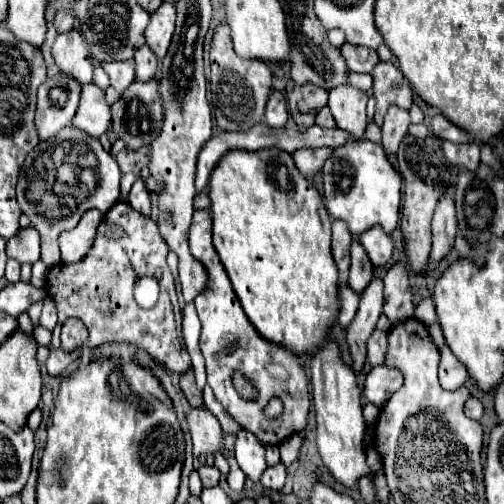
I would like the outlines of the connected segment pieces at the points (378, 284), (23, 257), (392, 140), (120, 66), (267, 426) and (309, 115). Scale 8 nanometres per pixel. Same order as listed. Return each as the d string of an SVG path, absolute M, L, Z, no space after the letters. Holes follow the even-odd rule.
M374 275L368 287L360 293L360 307L352 321L352 325L346 327L346 341L350 345L352 353L352 369L358 373L364 365L364 345L366 339L376 329L376 321L382 313L382 301L384 301L384 281L382 277Z
M34 227L20 229L14 237L6 241L8 257L16 259L18 263L36 263L40 259L40 235Z
M392 105L384 117L384 125L382 125L382 147L386 149L386 153L396 153L398 145L402 141L402 137L408 133L408 125L410 125L410 115L406 109Z
M132 59L102 63L102 67L110 77L110 87L114 87L120 93L134 81L134 61Z
M194 211L192 225L190 225L190 249L192 255L208 269L210 285L204 293L200 293L194 299L200 323L202 323L202 335L200 335L200 349L206 359L208 369L208 385L212 387L216 399L222 403L222 407L242 425L242 429L248 429L254 433L264 445L278 445L284 439L288 439L294 433L300 433L308 423L308 409L310 409L310 395L308 395L308 377L304 367L300 365L298 355L294 355L288 347L276 345L268 339L264 339L256 327L250 323L246 313L242 311L242 305L230 285L230 277L226 275L224 265L220 263L220 257L212 245L212 229L210 229L210 211ZM232 339L240 339L240 349L226 351ZM242 373L242 377L256 389L256 399L244 399L234 383L232 375ZM270 397L278 397L284 403L284 413L270 421L262 415L262 407Z
M290 79L286 85L286 99L288 99L288 107L294 123L300 129L308 129L314 125L316 113L326 105L328 91L312 83L296 85L296 81Z

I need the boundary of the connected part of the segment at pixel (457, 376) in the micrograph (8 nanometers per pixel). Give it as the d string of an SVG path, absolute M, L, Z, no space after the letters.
M442 347L440 355L442 355L442 359L440 359L440 385L444 389L462 387L468 379L466 367L460 365L460 361L456 361L456 357L452 357L448 347Z

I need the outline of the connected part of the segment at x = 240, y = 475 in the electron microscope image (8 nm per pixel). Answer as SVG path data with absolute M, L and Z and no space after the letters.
M234 451L228 453L228 463L230 463L230 473L228 473L228 485L230 489L234 489L236 493L240 493L244 489L244 483L246 483L246 473L236 465L236 457L234 457Z

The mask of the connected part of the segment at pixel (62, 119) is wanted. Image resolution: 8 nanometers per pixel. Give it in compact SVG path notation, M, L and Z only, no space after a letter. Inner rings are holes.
M62 73L48 79L38 89L34 125L36 125L36 133L42 141L48 141L60 129L70 125L70 121L78 109L78 99L80 99L80 85L76 81L72 81L72 77L64 77ZM54 87L60 87L66 93L66 99L62 103L54 103L50 99L50 91Z

